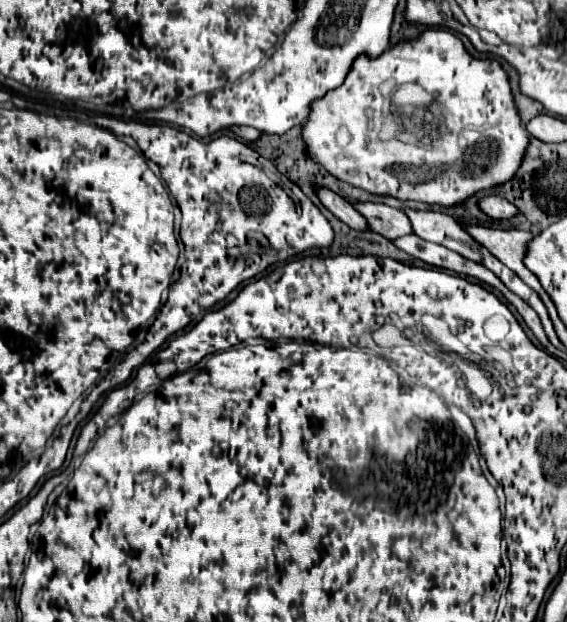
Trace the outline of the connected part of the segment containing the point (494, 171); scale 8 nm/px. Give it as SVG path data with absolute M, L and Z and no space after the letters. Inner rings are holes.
M427 28L417 38L403 40L377 58L369 58L367 54L355 58L345 82L337 90L329 90L325 98L313 102L301 136L309 156L337 180L377 196L393 196L401 202L439 204L445 208L463 204L481 190L509 182L513 172L521 168L521 158L525 158L525 150L529 148L529 132L515 108L509 76L503 66L491 58L473 58L457 36L441 28ZM385 80L395 80L399 84L419 82L447 110L441 130L437 130L437 126L421 128L421 132L407 132L407 128L401 128L401 116L389 110L389 96L381 92ZM475 146L477 162L471 160Z

